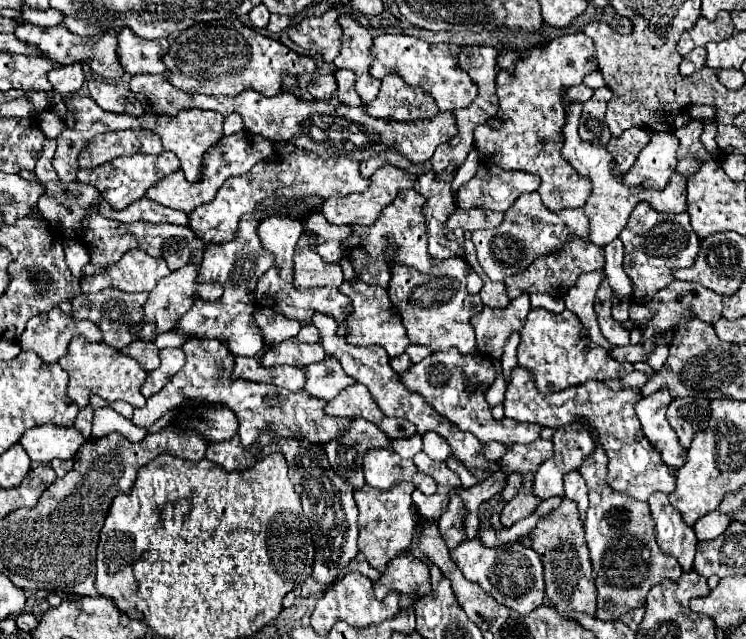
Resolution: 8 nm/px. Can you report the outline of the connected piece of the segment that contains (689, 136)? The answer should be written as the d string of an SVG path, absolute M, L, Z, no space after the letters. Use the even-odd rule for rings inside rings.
M690 119L678 133L678 141L680 141L680 149L678 149L678 165L676 171L690 179L690 175L694 175L706 161L712 161L710 153L706 153L706 147L700 141L702 135L702 125L706 121L714 121L714 119Z

